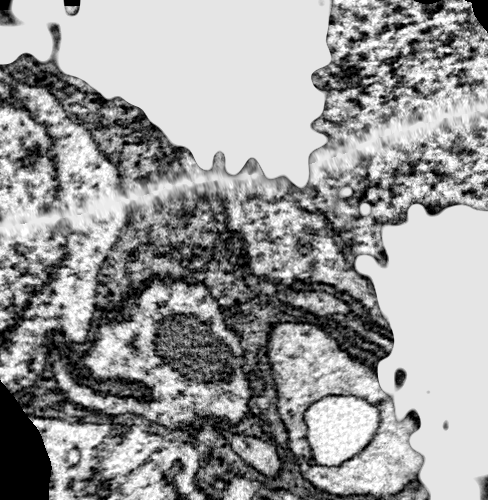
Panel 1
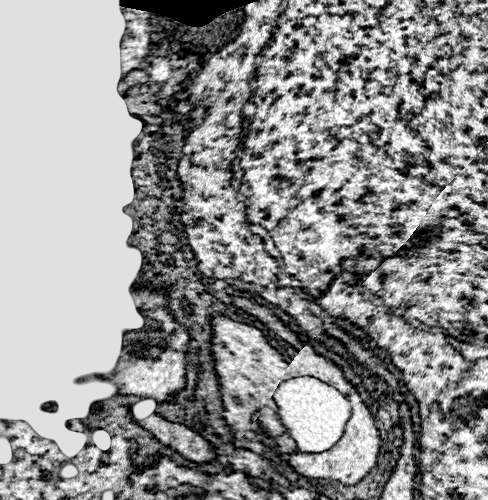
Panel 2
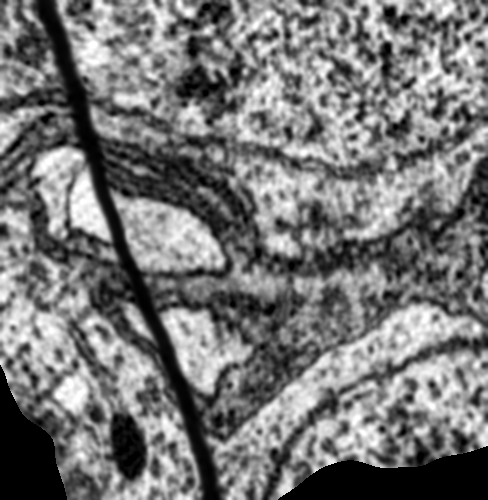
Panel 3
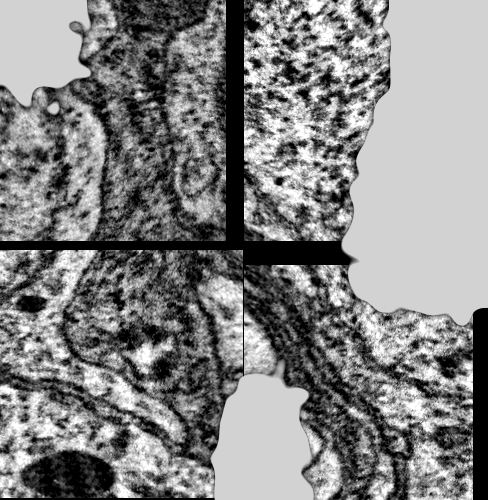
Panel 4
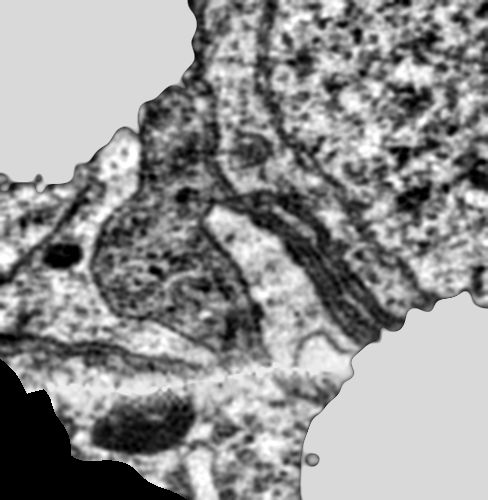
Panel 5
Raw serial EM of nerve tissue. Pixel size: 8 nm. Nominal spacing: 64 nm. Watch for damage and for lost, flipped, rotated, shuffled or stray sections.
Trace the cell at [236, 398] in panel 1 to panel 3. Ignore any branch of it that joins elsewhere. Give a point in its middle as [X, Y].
[197, 349]

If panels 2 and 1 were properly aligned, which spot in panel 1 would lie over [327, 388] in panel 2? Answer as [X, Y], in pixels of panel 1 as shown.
[354, 401]

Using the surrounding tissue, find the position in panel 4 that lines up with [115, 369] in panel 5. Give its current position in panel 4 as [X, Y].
[69, 410]

